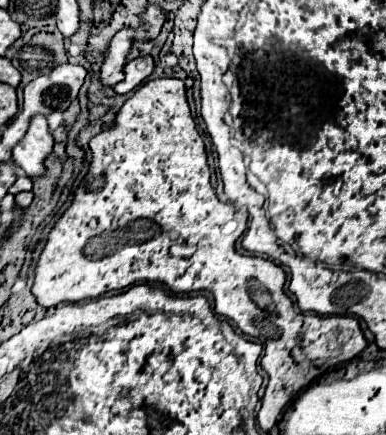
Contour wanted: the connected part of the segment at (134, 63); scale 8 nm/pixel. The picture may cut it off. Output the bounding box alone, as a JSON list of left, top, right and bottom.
[115,56,155,94]

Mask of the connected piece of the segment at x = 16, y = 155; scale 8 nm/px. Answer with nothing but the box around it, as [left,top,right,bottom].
[13,116,53,178]

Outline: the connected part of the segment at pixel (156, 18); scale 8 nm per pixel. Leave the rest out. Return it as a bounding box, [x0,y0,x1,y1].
[141,6,165,38]

